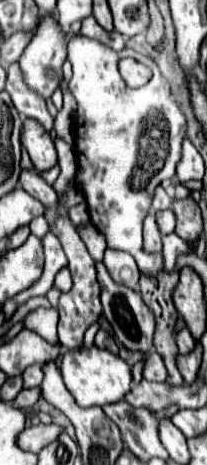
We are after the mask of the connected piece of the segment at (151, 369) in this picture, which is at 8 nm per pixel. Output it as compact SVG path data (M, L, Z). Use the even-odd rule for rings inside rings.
M153 349L149 351L149 355L145 355L145 365L143 365L143 379L147 381L159 381L163 383L167 377L167 369L163 365L161 355Z

